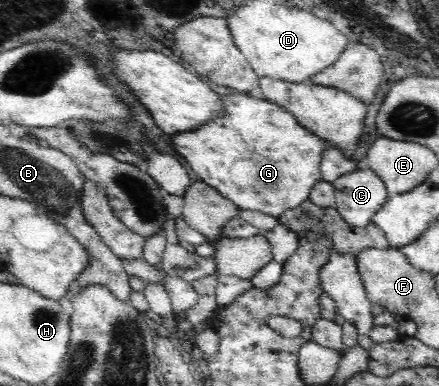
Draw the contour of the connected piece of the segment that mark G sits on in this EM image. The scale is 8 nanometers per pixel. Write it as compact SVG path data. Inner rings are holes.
M231 93L223 95L225 116L194 131L172 135L177 154L185 158L201 182L217 189L232 200L240 210L253 210L280 217L285 211L297 208L310 197L313 187L321 180L321 152L331 148L329 142L304 129L295 117L281 106L255 98L251 94Z

